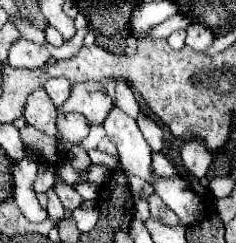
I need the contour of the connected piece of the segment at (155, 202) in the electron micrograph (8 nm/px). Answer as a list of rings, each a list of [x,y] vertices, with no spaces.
[[[158,195],[148,197],[150,203],[150,213],[154,219],[166,223],[166,225],[178,225],[178,217],[174,215],[174,211],[170,211],[170,207],[166,207],[166,203],[162,203],[162,199]]]

